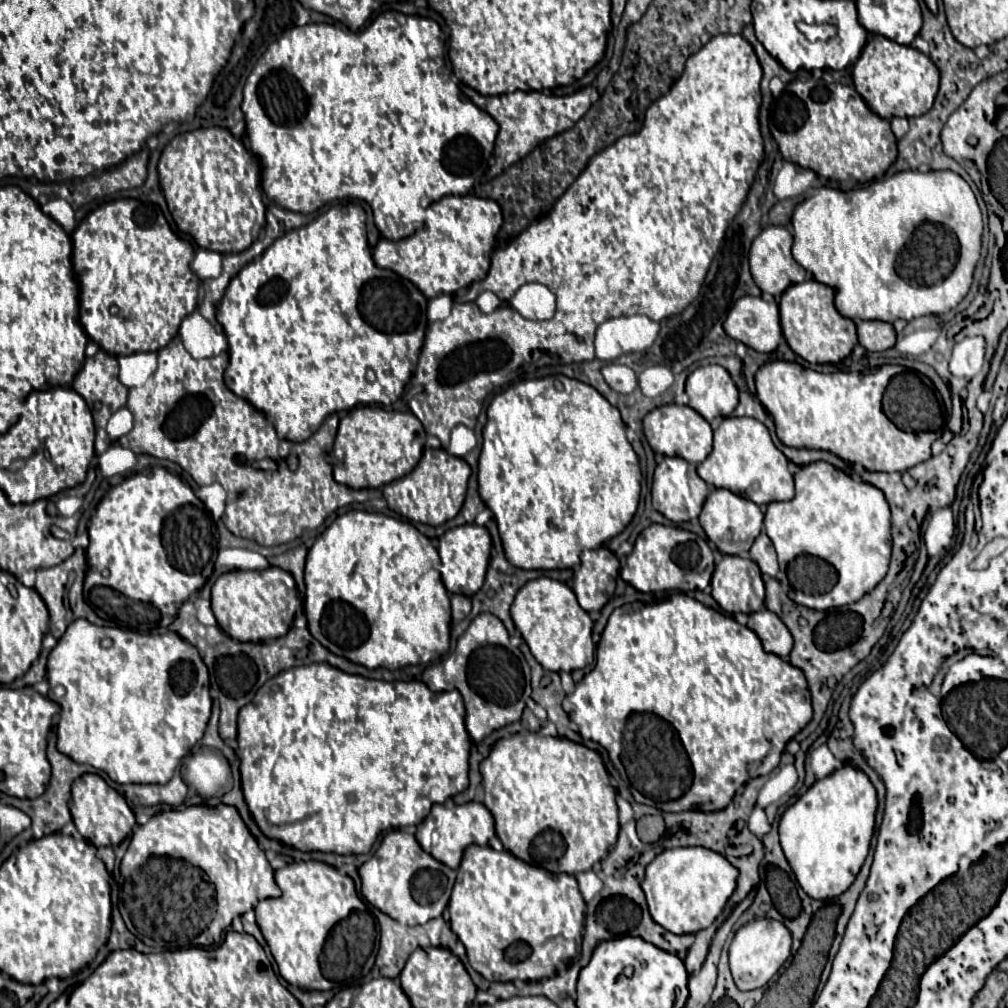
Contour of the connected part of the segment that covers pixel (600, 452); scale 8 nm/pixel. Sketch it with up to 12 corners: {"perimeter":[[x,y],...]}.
{"perimeter":[[563,374],[491,400],[479,496],[509,564],[579,566],[641,468]]}

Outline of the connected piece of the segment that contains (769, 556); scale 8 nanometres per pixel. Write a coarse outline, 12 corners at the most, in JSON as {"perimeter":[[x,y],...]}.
{"perimeter":[[765,532],[751,546],[763,574],[779,572],[775,548]]}

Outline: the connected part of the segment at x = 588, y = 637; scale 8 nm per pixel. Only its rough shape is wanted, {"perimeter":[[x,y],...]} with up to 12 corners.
{"perimeter":[[527,582],[511,618],[543,668],[594,661],[593,622],[567,584]]}

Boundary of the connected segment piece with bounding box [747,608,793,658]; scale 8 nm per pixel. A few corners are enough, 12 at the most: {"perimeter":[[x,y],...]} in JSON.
{"perimeter":[[767,608],[749,614],[747,624],[767,652],[787,658],[793,638]]}

